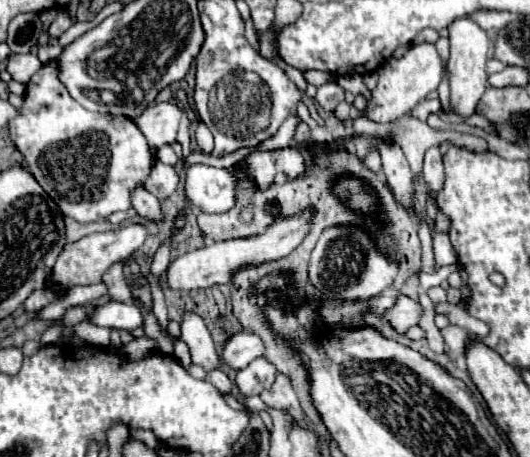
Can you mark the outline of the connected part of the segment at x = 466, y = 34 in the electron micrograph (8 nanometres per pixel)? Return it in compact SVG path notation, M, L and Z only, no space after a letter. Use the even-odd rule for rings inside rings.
M461 17L461 19L455 19L455 23L451 23L449 41L451 41L451 57L449 57L451 97L449 97L449 105L451 105L453 113L457 113L461 117L471 117L471 115L475 115L475 107L487 89L485 63L489 59L489 37L469 17Z

